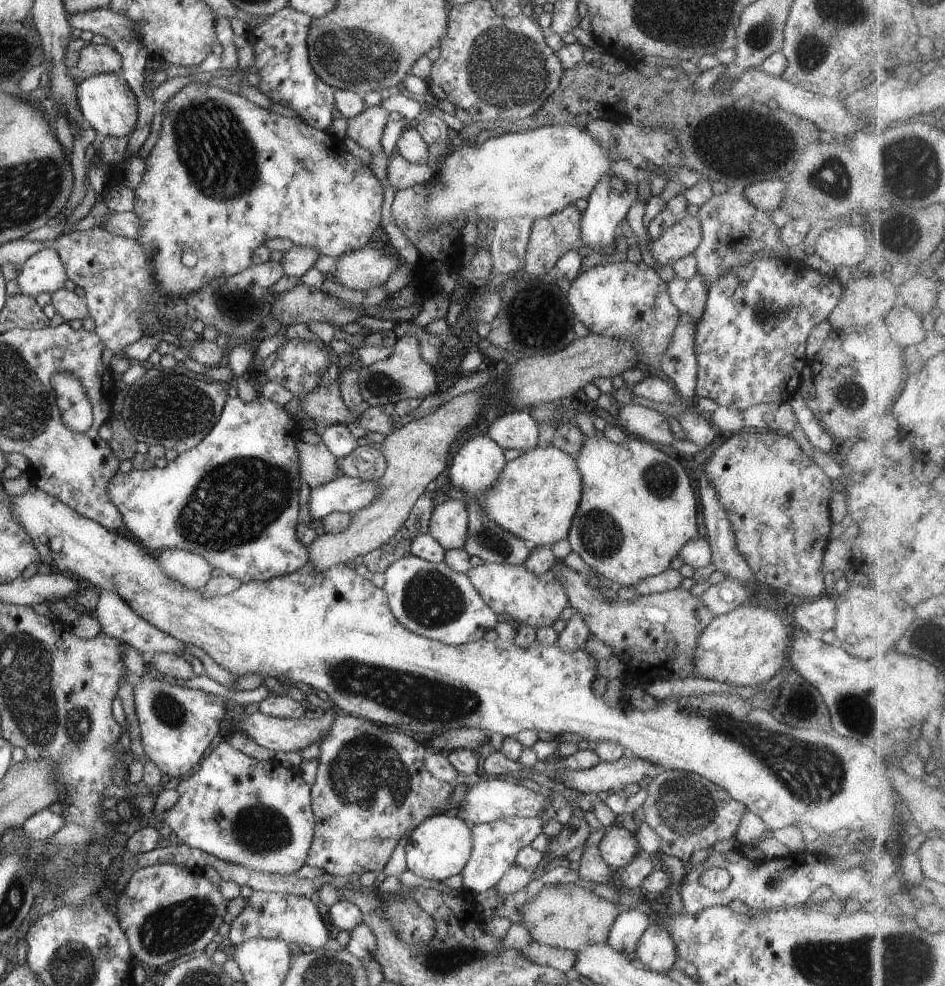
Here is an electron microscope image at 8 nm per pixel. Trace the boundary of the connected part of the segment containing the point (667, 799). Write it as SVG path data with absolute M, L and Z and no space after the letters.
M665 770L653 778L647 786L647 797L643 804L644 822L661 838L660 851L670 856L676 856L686 865L699 859L704 851L718 840L731 839L740 826L742 817L747 812L747 806L732 798L726 790L707 778L695 772L681 770Z

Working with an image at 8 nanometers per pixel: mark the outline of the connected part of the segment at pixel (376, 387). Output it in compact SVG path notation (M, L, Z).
M408 334L400 339L398 348L390 357L367 367L362 366L359 372L359 391L370 407L382 406L389 402L395 404L404 399L422 401L438 392L436 376L439 370L437 366L424 361L420 352L418 338Z

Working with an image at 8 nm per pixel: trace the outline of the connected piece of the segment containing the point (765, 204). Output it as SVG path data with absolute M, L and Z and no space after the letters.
M786 179L756 181L743 192L760 210L773 212L781 208L787 186Z

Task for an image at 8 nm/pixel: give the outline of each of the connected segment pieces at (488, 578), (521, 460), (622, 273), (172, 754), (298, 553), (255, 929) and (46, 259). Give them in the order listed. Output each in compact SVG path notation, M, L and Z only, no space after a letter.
M483 562L476 567L471 566L466 574L486 604L497 615L510 620L517 627L528 625L536 630L540 627L551 627L559 619L560 612L569 606L564 585L557 579L552 567L537 575L530 572L525 564Z
M556 447L524 451L508 461L498 480L481 498L481 507L496 524L525 540L531 548L566 539L580 504L583 482L576 458Z
M645 257L638 262L626 259L591 267L571 282L566 300L576 320L582 322L590 333L631 338L637 344L641 367L648 372L659 371L658 364L672 340L681 312L674 306L666 283Z
M146 664L147 671L140 677L134 689L134 712L140 726L140 738L145 756L158 766L161 772L178 780L192 776L197 770L206 750L212 746L214 738L220 734L222 720L227 718L226 699L206 693L202 689L192 689L172 685L158 678L157 670Z
M261 394L251 402L245 402L238 395L234 398L228 396L216 424L200 444L180 453L174 461L168 461L164 468L154 466L147 471L132 469L128 473L116 473L107 486L110 498L123 516L130 537L144 548L151 550L153 554L164 548L191 550L202 555L213 568L220 568L224 573L239 578L243 584L248 581L267 581L271 578L292 574L308 561L307 546L303 545L297 537L299 488L301 486L301 464L299 463L297 442L301 429L302 426L294 420L294 416L287 411L286 407L276 401L266 399Z
M253 891L244 898L242 912L229 924L228 940L237 946L250 939L280 939L287 943L296 942L298 946L320 949L330 940L328 926L312 900L296 895Z
M49 246L28 258L15 280L22 294L36 297L41 292L60 290L67 274L60 254Z

